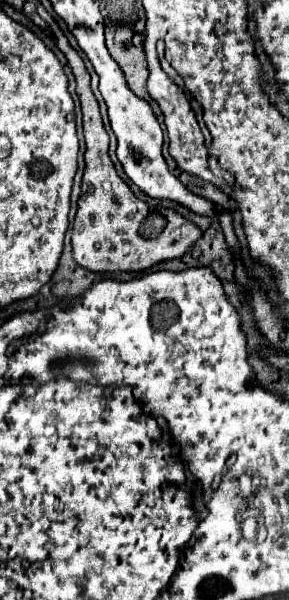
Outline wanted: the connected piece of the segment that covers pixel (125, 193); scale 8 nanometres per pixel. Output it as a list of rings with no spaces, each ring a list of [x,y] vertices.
[[[54,25],[50,29],[44,29],[48,35],[52,33],[52,39],[58,41],[58,49],[66,55],[72,73],[76,77],[76,93],[80,97],[82,115],[84,115],[84,139],[86,139],[86,171],[82,179],[82,195],[78,201],[78,213],[74,219],[72,229],[72,253],[78,265],[86,267],[94,273],[104,271],[144,271],[152,265],[158,265],[166,259],[182,257],[188,247],[200,239],[202,229],[184,219],[174,209],[160,211],[160,219],[156,219],[156,225],[144,225],[144,219],[154,211],[152,205],[142,203],[130,187],[118,177],[110,157],[108,157],[108,135],[102,125],[98,101],[90,91],[90,75],[84,67],[84,61],[78,57],[78,53],[70,47],[66,35]]]

